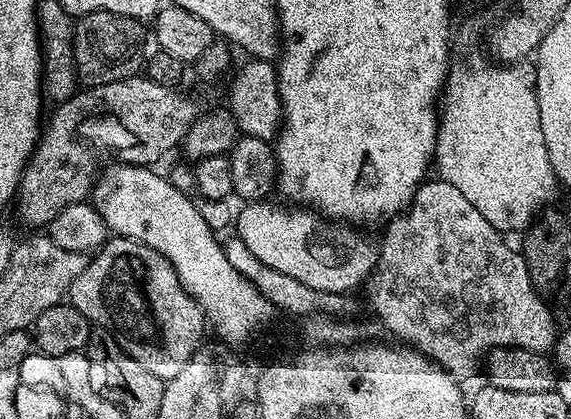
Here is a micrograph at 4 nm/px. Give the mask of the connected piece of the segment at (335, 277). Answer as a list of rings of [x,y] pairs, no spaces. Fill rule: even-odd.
[[[260,201],[252,203],[252,217],[256,227],[248,233],[249,252],[262,261],[264,265],[276,269],[315,290],[320,290],[328,293],[342,293],[347,294],[351,292],[350,289],[360,286],[371,276],[372,270],[376,265],[376,258],[378,256],[377,248],[360,233],[360,231],[350,229],[350,232],[342,231],[340,227],[331,231],[331,224],[325,219],[321,218],[315,210],[307,207],[276,207],[268,204],[268,201]]]

